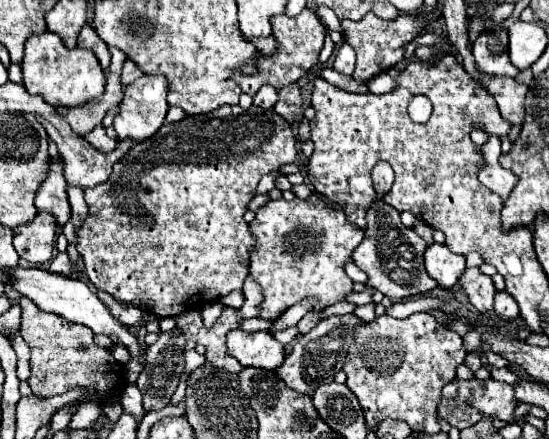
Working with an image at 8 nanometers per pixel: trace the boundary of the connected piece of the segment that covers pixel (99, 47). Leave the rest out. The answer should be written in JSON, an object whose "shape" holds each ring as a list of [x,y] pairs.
{"shape":[[[89,24],[79,32],[77,46],[79,46],[79,48],[87,48],[87,50],[91,50],[91,52],[97,56],[97,60],[99,60],[99,64],[101,64],[103,70],[109,68],[111,54],[109,54],[109,50],[107,50],[107,44],[97,36],[97,32],[95,32]]]}

